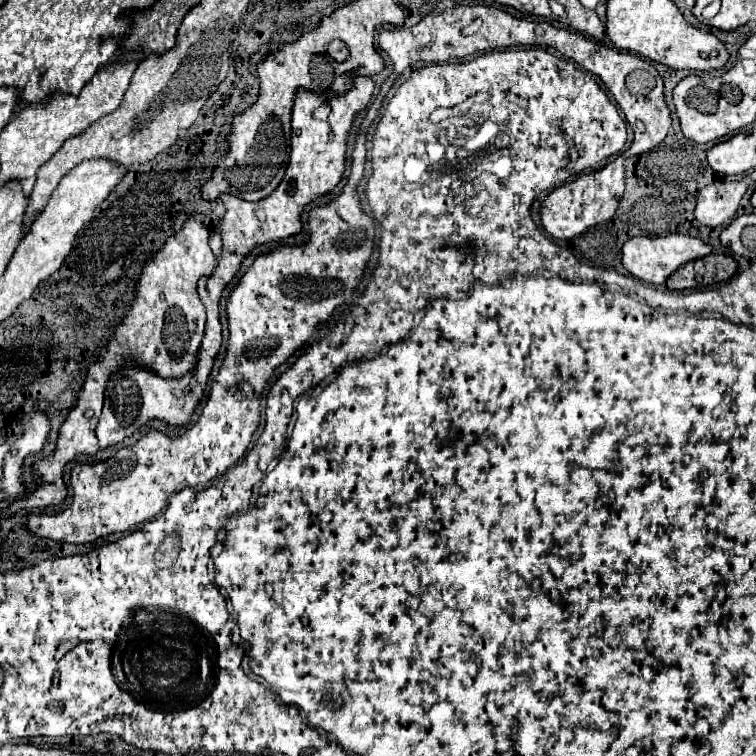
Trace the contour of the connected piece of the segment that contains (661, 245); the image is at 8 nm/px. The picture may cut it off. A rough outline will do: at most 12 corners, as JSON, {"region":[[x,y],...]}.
{"region":[[683,234],[629,238],[623,266],[647,284],[711,252]]}

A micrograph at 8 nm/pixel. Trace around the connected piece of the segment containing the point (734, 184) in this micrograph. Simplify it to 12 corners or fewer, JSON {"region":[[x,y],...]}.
{"region":[[715,180],[697,198],[695,218],[727,224],[753,182]]}

